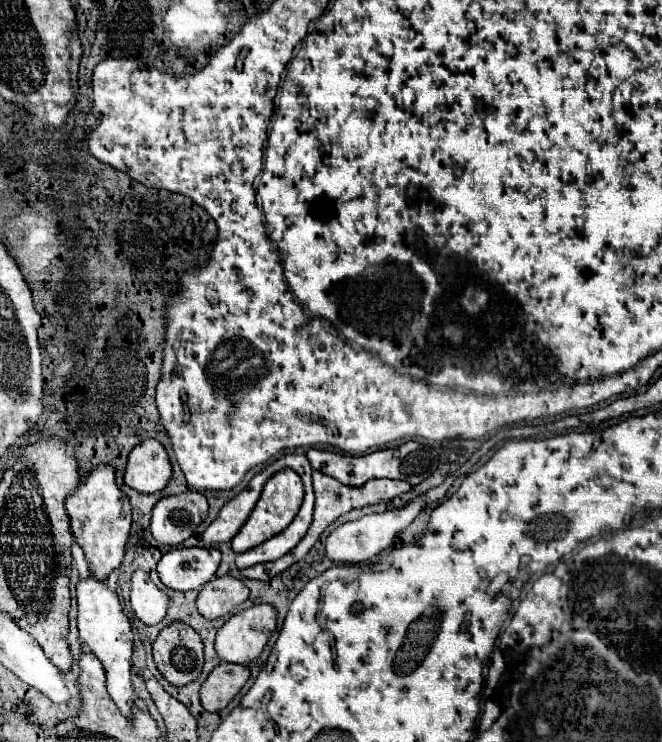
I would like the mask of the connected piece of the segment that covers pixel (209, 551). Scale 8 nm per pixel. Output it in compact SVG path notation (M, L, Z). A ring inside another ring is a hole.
M215 547L171 549L157 563L157 573L165 587L175 591L191 591L199 589L215 575L219 561L221 553Z

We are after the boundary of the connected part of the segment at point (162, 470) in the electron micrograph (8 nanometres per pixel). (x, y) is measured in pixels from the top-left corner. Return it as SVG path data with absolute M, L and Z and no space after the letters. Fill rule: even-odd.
M147 439L135 445L127 461L123 477L125 485L129 485L139 493L155 493L165 489L169 479L171 479L171 463L165 447L155 439Z

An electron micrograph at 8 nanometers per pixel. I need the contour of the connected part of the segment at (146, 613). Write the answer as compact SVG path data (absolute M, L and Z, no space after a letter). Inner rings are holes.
M135 571L131 577L131 609L145 625L157 625L167 613L169 597L155 587L145 571Z

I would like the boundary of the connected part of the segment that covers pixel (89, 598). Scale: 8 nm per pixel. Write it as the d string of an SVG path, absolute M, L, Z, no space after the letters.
M95 575L79 579L77 601L79 601L79 613L77 613L79 637L87 645L87 649L95 653L95 657L103 663L107 671L107 691L115 701L115 705L121 709L121 713L129 717L131 703L135 699L131 687L131 653L133 653L131 623L123 613L117 595L109 589L107 581L99 581Z

